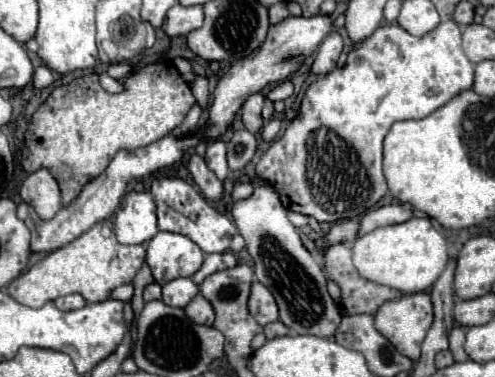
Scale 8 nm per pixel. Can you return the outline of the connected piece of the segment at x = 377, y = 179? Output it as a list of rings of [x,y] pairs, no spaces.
[[[455,20],[441,22],[423,38],[411,36],[399,24],[379,26],[359,48],[349,52],[347,64],[331,74],[315,80],[301,102],[297,118],[287,126],[285,134],[269,146],[257,164],[257,176],[267,180],[281,196],[283,206],[313,216],[317,222],[335,222],[343,218],[359,218],[373,208],[387,192],[381,170],[383,138],[397,120],[425,118],[439,106],[445,106],[457,94],[473,88],[473,64],[463,54],[461,32]]]

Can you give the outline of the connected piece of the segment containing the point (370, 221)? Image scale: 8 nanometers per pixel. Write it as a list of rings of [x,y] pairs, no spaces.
[[[389,204],[389,206],[381,206],[381,208],[375,208],[371,212],[367,212],[361,222],[359,222],[359,234],[357,236],[363,236],[375,228],[381,228],[381,226],[387,226],[387,224],[401,224],[405,220],[411,218],[411,212],[407,208],[403,208],[401,204]]]

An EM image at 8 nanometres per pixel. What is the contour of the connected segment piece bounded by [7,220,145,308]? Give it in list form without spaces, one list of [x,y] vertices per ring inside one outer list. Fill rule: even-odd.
[[[109,220],[97,222],[91,230],[75,238],[71,244],[57,248],[55,252],[47,254],[35,266],[31,266],[25,274],[15,278],[7,292],[19,304],[41,308],[47,302],[53,302],[65,294],[81,294],[87,302],[103,302],[111,296],[111,292],[127,284],[135,278],[139,268],[145,262],[145,246],[123,246],[117,242],[113,226]]]

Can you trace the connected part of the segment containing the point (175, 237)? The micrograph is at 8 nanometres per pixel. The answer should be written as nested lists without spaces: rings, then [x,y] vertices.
[[[157,232],[147,244],[147,264],[157,284],[193,276],[203,264],[201,248],[183,234]]]

